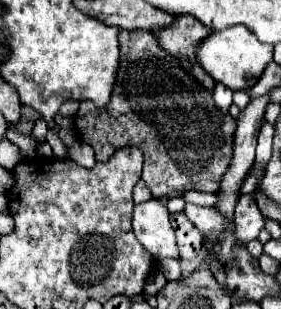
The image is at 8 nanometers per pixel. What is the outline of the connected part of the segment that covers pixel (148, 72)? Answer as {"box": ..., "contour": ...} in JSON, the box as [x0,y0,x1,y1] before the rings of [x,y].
{"box":[75,30,235,198],"contour":[[[121,30],[119,32],[119,74],[115,74],[115,88],[111,92],[111,104],[107,104],[107,112],[103,108],[95,108],[89,100],[83,100],[79,112],[75,116],[75,132],[79,140],[87,142],[97,162],[107,162],[117,148],[137,146],[145,154],[143,164],[143,182],[151,190],[153,198],[175,198],[183,196],[189,190],[211,192],[219,190],[219,182],[231,164],[233,152],[233,136],[235,136],[235,120],[229,112],[217,110],[217,160],[215,158],[215,102],[211,92],[207,92],[189,72],[185,72],[177,58],[167,56],[163,48],[159,48],[159,40],[149,30]]]}

